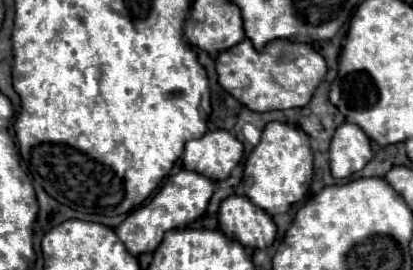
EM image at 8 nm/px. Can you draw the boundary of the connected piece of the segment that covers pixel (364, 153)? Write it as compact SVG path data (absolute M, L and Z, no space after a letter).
M344 123L336 129L330 143L332 175L342 179L360 171L372 159L368 135L354 123Z

